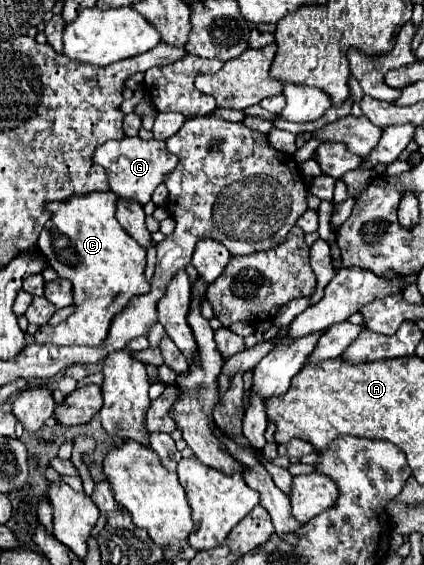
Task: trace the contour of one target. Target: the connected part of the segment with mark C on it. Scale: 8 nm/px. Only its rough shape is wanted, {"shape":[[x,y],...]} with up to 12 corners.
{"shape":[[113,192],[51,202],[39,250],[75,312],[37,344],[99,346],[147,294],[145,248]]}

